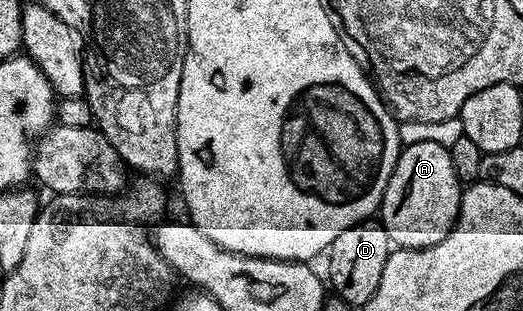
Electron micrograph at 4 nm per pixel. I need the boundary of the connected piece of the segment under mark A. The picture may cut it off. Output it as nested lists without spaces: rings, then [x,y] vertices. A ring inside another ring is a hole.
[[[418,140],[415,144],[408,145],[407,148],[405,145],[398,153],[398,161],[392,170],[392,178],[384,190],[380,209],[380,223],[389,234],[391,245],[399,248],[436,246],[436,242],[440,242],[454,228],[463,191],[463,185],[452,166],[449,147],[445,143],[437,144],[434,140]]]

